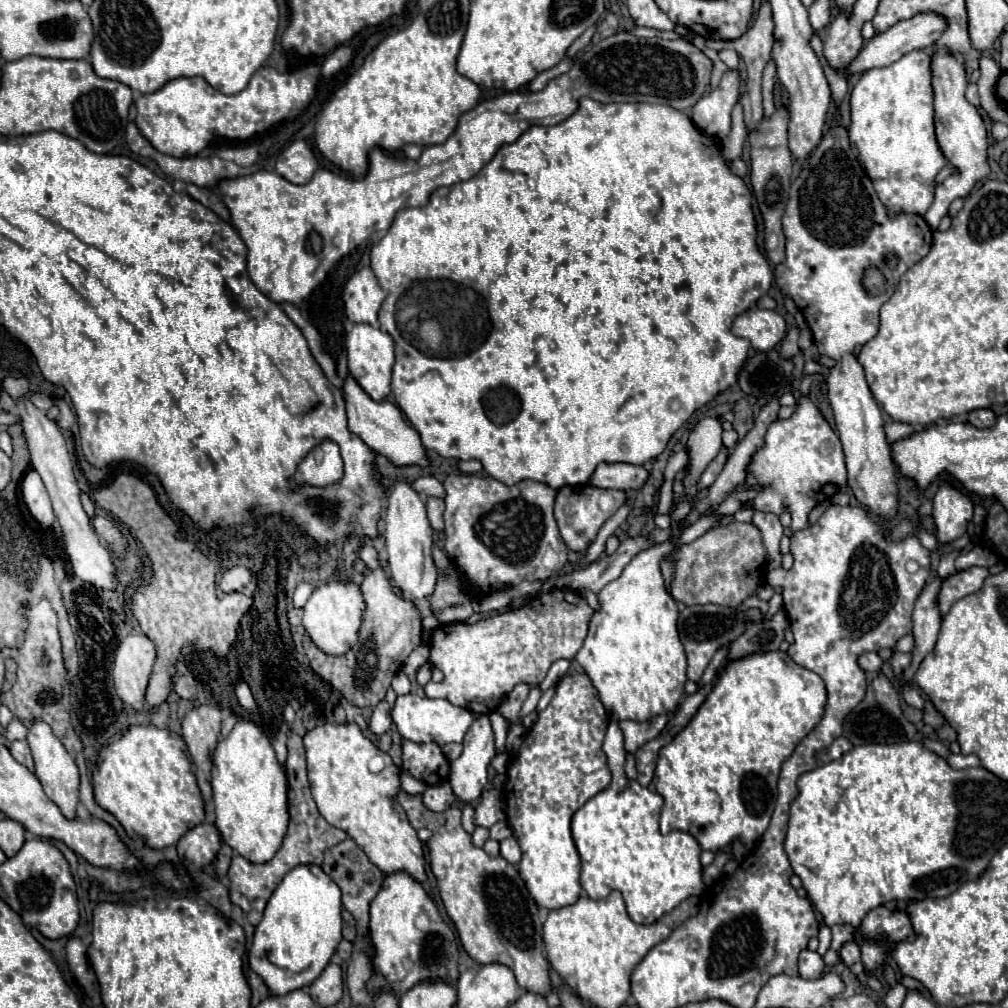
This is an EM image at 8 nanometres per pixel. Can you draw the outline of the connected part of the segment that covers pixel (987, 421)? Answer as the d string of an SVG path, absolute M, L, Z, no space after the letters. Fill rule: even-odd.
M975 409L969 413L969 423L977 429L991 427L995 423L995 413L991 409Z

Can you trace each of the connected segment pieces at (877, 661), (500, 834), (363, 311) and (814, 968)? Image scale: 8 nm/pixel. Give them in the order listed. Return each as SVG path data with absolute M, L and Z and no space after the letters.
M873 651L861 653L859 659L857 659L857 663L859 663L859 667L861 667L863 671L875 671L875 673L877 673L877 671L881 669L881 665L883 665L881 657L879 657L877 653L873 653Z
M499 821L499 823L495 823L495 825L491 827L491 839L503 841L503 839L507 839L507 837L511 837L511 827L507 825L507 821Z
M363 267L359 273L355 273L345 289L343 289L343 303L345 313L351 323L369 323L379 327L377 313L385 299L385 291L379 287L379 281L371 267Z
M803 949L799 953L799 975L807 977L807 979L815 979L825 971L825 963L823 957L817 951L809 951Z

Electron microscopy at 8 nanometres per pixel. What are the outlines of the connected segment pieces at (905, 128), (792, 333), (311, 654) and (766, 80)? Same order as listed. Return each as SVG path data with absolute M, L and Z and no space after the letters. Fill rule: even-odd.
M915 49L903 55L899 61L869 69L861 75L857 85L851 91L851 125L849 125L849 141L859 149L859 157L871 177L875 191L883 205L887 205L889 213L899 213L899 209L907 213L923 215L931 203L935 193L935 175L947 165L933 127L933 85L931 85L931 55Z
M791 327L787 331L787 335L785 335L785 339L781 341L781 353L783 353L783 357L795 357L799 353L797 339L799 339L799 329Z
M371 569L363 583L363 599L365 599L365 611L363 611L363 623L359 629L357 643L345 653L345 655L329 655L321 651L309 635L303 637L303 647L307 653L307 659L311 663L311 669L329 681L349 703L357 707L375 707L387 693L391 685L391 677L401 669L403 661L409 657L409 653L421 643L421 615L415 607L415 603L405 597L403 593L393 591L395 583L387 577L383 569Z
M769 61L765 73L763 73L763 109L765 109L765 115L771 117L773 111L775 111L775 105L773 105L773 85L775 85L775 63Z

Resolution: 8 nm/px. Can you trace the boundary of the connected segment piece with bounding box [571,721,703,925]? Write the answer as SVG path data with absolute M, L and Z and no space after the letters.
M617 721L609 723L603 751L609 759L609 769L613 773L611 785L591 797L575 815L571 821L573 839L581 857L581 887L591 899L607 897L613 889L623 893L627 913L635 923L649 925L655 923L659 917L675 909L681 901L693 895L703 893L703 879L701 879L701 847L697 839L683 831L671 831L667 835L661 835L659 831L659 813L663 805L663 797L659 793L653 793L647 787L641 787L635 779L627 779L623 767L625 767L625 747L623 747L623 731L619 729Z

